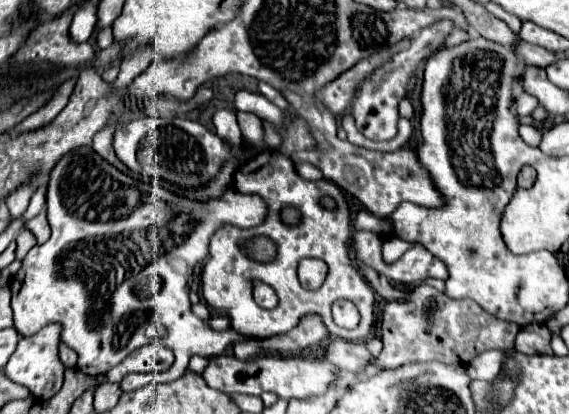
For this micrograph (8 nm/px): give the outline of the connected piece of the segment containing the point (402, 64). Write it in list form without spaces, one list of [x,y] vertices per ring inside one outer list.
[[[442,20],[436,22],[434,26],[422,30],[420,34],[416,34],[416,40],[410,42],[410,46],[406,50],[400,50],[396,54],[390,56],[390,60],[386,64],[382,64],[380,68],[376,68],[354,92],[352,98],[352,116],[356,120],[356,128],[370,140],[390,140],[396,136],[396,124],[400,120],[398,116],[398,104],[402,98],[406,98],[408,94],[408,84],[410,78],[414,76],[414,72],[418,70],[420,62],[430,58],[440,46],[444,36],[452,30],[452,22]]]

